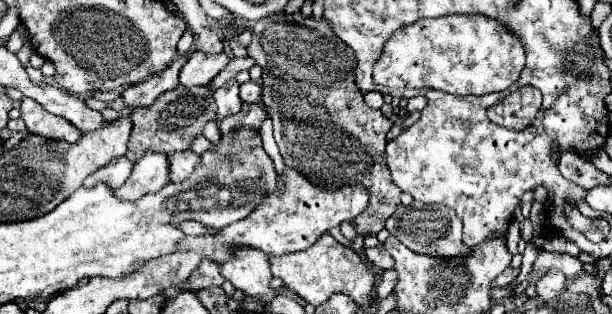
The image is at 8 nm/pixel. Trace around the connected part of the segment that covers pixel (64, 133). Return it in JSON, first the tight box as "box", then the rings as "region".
{"box":[22,99,82,143],"region":[[[22,99],[22,121],[26,123],[26,129],[34,135],[52,139],[52,141],[64,141],[64,143],[76,143],[82,137],[82,131],[78,131],[74,125],[70,125],[62,117],[54,117],[42,109],[34,99]]]}

